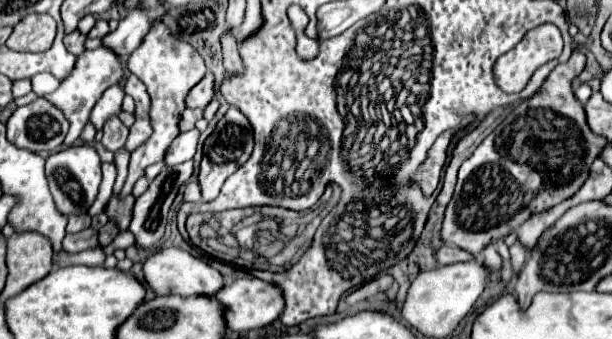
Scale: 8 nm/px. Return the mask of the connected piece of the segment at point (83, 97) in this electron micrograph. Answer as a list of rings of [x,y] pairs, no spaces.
[[[101,46],[97,50],[83,52],[77,58],[77,64],[71,70],[71,74],[61,82],[61,86],[55,92],[51,92],[51,94],[45,96],[49,102],[53,102],[63,112],[63,116],[69,122],[69,132],[67,132],[67,138],[65,138],[67,146],[71,146],[79,138],[83,126],[89,120],[89,112],[95,106],[95,102],[99,100],[99,96],[103,94],[103,90],[107,90],[111,84],[117,84],[121,78],[123,78],[121,60],[117,58],[117,54],[113,54],[111,50],[107,50],[107,48]]]

